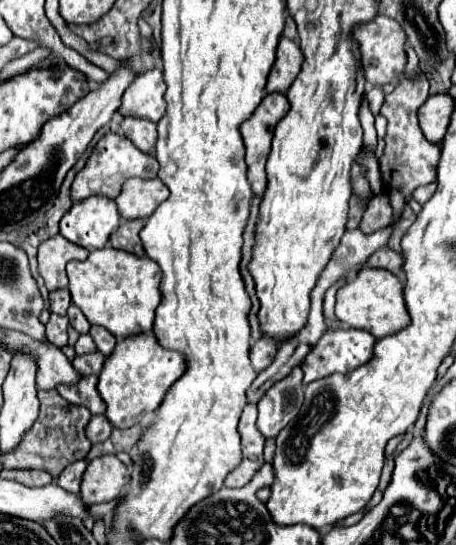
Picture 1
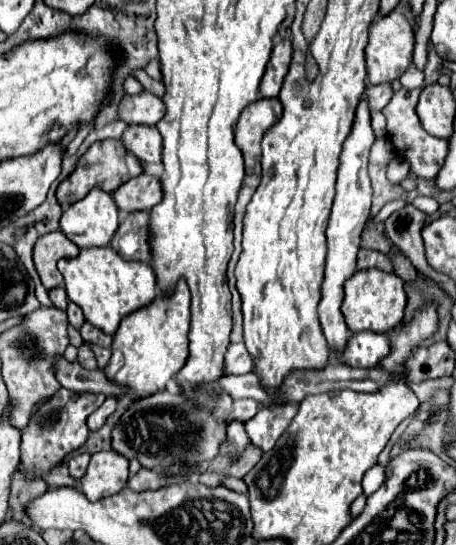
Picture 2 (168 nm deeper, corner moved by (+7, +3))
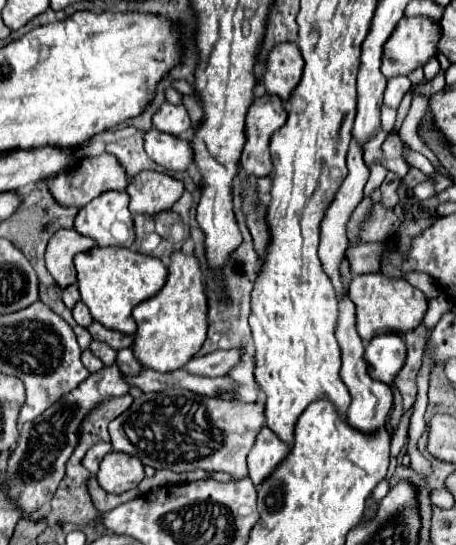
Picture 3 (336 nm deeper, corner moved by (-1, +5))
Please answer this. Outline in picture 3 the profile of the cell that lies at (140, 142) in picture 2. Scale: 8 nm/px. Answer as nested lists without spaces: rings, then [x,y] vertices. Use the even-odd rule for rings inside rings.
[[[155,128],[145,132],[145,152],[165,170],[183,172],[193,162],[193,152],[185,138],[165,134]]]

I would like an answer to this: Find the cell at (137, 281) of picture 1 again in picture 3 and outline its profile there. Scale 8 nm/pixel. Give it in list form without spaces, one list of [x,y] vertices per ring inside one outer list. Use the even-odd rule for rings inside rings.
[[[93,246],[91,250],[77,254],[73,262],[77,268],[81,300],[91,310],[93,320],[123,334],[133,334],[137,328],[135,320],[131,318],[131,310],[143,300],[153,298],[167,280],[167,268],[161,264],[159,258],[139,254],[129,248]]]

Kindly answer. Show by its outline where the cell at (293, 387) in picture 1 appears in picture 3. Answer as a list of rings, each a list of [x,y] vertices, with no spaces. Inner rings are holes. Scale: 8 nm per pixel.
[[[267,426],[259,430],[257,440],[247,456],[249,478],[255,486],[259,486],[273,472],[273,468],[287,456],[289,446],[289,442],[279,440],[277,434],[273,434],[273,430],[269,430]]]

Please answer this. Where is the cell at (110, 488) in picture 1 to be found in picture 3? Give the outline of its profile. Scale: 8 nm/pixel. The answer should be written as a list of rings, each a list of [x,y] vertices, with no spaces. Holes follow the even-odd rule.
[[[111,450],[99,464],[97,482],[109,494],[123,494],[143,480],[143,464],[131,454]]]

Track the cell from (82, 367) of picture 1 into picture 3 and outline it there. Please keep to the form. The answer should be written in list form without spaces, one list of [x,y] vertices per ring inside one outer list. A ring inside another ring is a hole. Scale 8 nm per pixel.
[[[93,340],[91,346],[89,346],[89,350],[91,350],[91,352],[93,352],[105,366],[111,366],[111,364],[115,362],[117,352],[115,352],[111,346],[107,346],[105,342],[97,342],[97,340]]]

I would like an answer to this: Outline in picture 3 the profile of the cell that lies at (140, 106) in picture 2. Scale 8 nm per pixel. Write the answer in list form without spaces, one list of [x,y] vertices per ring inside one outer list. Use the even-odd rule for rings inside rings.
[[[161,104],[161,108],[153,114],[153,126],[159,132],[169,132],[169,134],[185,134],[185,130],[191,130],[191,120],[185,110],[185,106],[175,106],[175,104]]]

